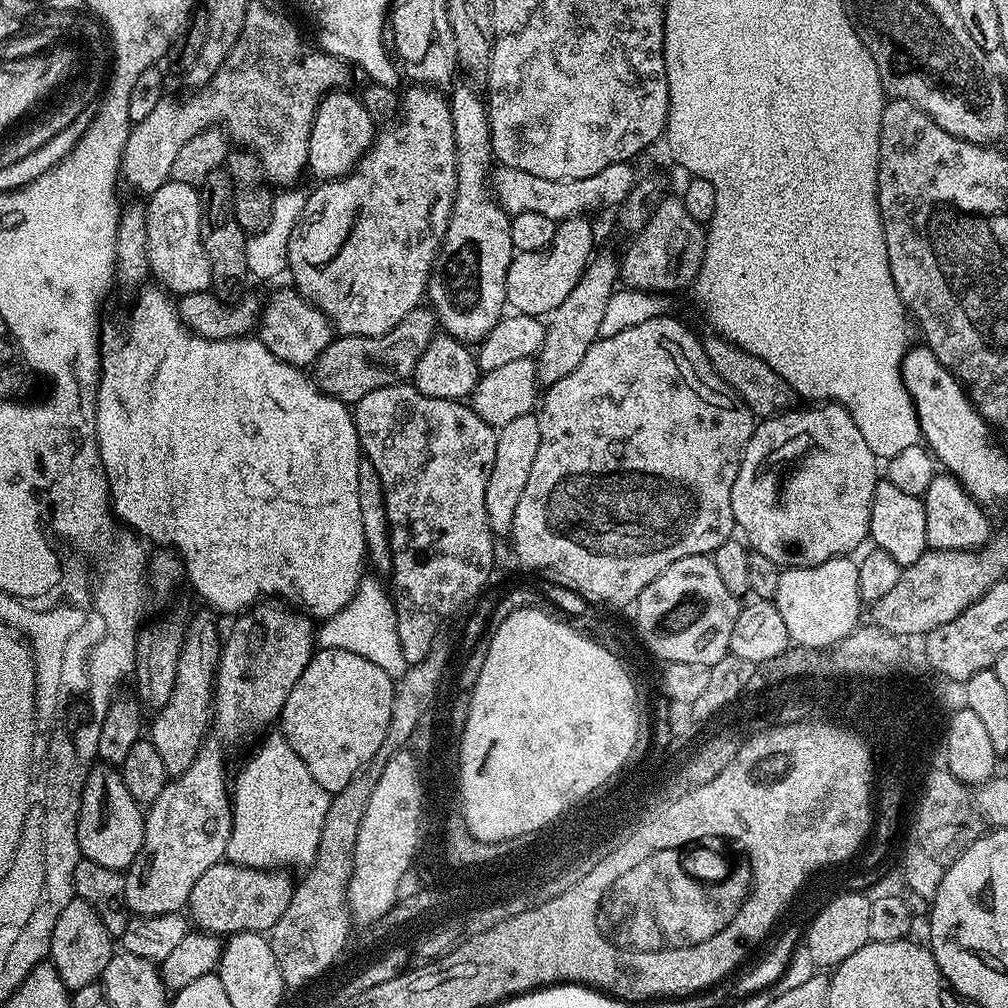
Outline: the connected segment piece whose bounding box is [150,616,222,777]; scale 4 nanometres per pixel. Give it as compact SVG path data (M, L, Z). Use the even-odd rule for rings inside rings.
M196 616L187 625L184 647L180 649L178 670L170 698L153 716L150 739L154 750L162 758L169 777L180 776L194 762L204 740L204 723L209 723L213 705L216 665L220 663L222 636L216 633L216 624L208 616Z

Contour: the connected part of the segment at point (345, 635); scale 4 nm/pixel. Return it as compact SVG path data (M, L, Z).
M365 575L350 602L346 602L338 614L323 621L315 629L314 644L317 649L350 650L350 654L358 654L358 658L366 658L366 662L382 666L388 676L399 678L407 671L409 664L406 662L406 654L402 654L402 642L398 642L396 605L392 602L385 581L383 584L375 580L380 578L372 576Z

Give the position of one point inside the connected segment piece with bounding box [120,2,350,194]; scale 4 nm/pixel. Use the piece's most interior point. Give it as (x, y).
(266, 92)

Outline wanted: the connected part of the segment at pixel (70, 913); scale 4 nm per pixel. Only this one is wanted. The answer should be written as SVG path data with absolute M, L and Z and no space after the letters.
M73 898L70 906L66 906L62 914L58 914L58 926L54 926L52 935L50 962L60 975L60 981L69 990L97 983L113 953L114 937L106 930L102 918L98 918L94 906L90 906L85 900Z

